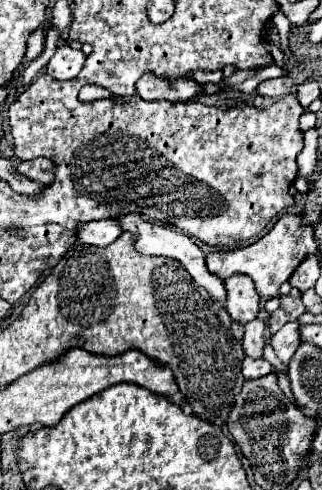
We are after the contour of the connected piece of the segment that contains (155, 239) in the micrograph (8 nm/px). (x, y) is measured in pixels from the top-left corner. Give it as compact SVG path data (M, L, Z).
M135 213L121 217L119 223L123 225L125 231L133 233L133 237L135 237L135 245L137 245L137 251L139 251L141 255L165 255L165 257L177 259L177 261L179 261L179 263L181 263L181 265L191 273L191 277L193 277L193 281L195 281L197 285L205 287L205 289L211 293L213 299L225 303L225 299L227 299L227 291L225 291L223 281L217 279L217 277L213 277L213 275L205 269L205 255L203 255L203 251L195 245L195 241L193 241L191 237L187 237L187 235L175 231L173 227L163 227L163 225L155 225L155 223L143 221L143 219L141 219L139 215L135 215Z

